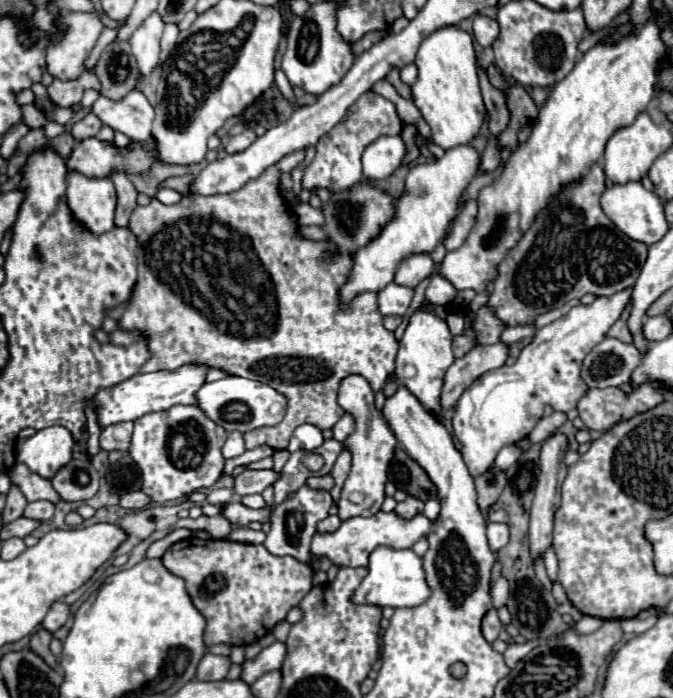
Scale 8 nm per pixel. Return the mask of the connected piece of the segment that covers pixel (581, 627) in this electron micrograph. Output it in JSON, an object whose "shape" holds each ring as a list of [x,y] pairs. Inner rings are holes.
{"shape":[[[584,616],[578,624],[576,624],[576,630],[582,632],[582,634],[590,634],[590,632],[596,632],[600,626],[602,626],[602,618],[596,618],[596,616]]]}

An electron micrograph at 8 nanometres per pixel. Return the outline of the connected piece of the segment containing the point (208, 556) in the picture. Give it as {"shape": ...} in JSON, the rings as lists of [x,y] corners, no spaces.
{"shape":[[[196,536],[172,544],[162,564],[186,582],[186,590],[206,618],[204,642],[246,646],[268,634],[288,610],[298,606],[312,588],[312,570],[290,556],[274,556],[262,544],[240,544],[230,540],[200,540]]]}

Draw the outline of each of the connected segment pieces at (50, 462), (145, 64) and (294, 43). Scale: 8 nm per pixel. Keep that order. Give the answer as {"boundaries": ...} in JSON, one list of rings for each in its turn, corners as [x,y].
{"boundaries":[[[[50,426],[38,430],[32,438],[18,440],[16,460],[42,478],[52,478],[72,460],[72,444],[74,440],[66,428]]],[[[154,12],[142,22],[140,28],[134,30],[130,38],[132,54],[138,62],[138,70],[142,76],[150,76],[150,72],[158,66],[162,30],[164,30],[164,24],[162,20],[158,20],[158,12]]],[[[336,2],[312,4],[310,12],[306,12],[306,16],[294,16],[288,28],[288,50],[282,58],[282,70],[292,86],[298,86],[314,96],[320,96],[330,86],[338,84],[338,80],[346,74],[346,68],[354,64],[350,44],[346,44],[334,28],[334,4]]]]}

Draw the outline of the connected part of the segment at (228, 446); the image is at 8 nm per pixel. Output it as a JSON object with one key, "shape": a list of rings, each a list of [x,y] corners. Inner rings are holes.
{"shape":[[[230,432],[224,446],[222,446],[222,456],[224,458],[234,458],[244,452],[244,434],[242,432]]]}

